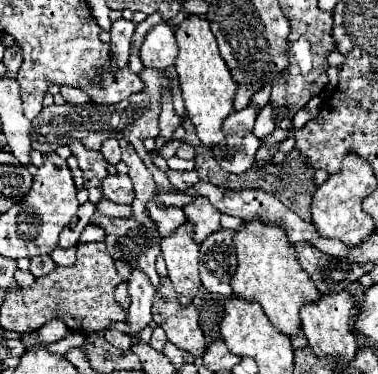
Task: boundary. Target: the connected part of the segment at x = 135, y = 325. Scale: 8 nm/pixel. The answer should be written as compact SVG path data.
M133 269L127 279L127 291L131 297L131 307L127 309L127 327L135 335L151 321L151 303L155 297L155 287L149 283L149 277L143 271Z

